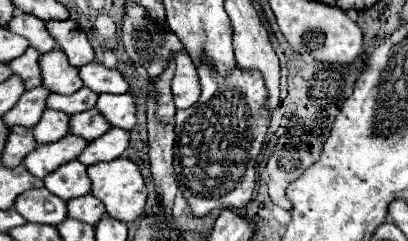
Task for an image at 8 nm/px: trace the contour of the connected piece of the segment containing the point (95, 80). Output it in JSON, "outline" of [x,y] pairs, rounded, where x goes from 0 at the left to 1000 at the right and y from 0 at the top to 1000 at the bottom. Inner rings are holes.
{"outline":[[[221,257],[196,282],[196,324],[206,357],[225,365],[230,382],[270,382],[270,390],[304,390],[314,382],[314,340],[289,290],[270,290],[245,257]]]}

